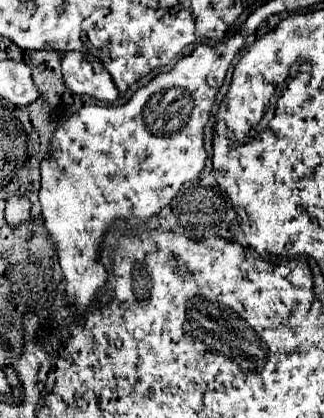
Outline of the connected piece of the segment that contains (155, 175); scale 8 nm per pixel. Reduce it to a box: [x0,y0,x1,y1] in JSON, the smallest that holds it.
[39,33,245,309]

